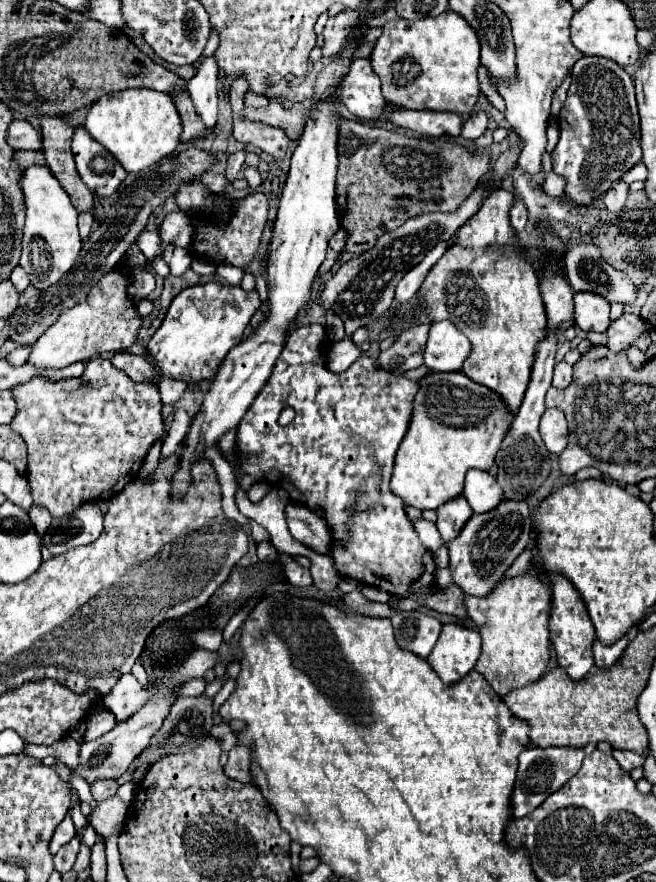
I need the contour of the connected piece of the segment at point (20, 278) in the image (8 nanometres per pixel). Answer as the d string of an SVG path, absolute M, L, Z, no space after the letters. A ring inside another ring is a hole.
M16 266L14 270L12 270L12 274L10 274L10 280L12 280L12 284L16 286L16 290L22 294L26 288L28 288L28 284L30 284L30 278L28 278L28 274L20 268L20 266Z

